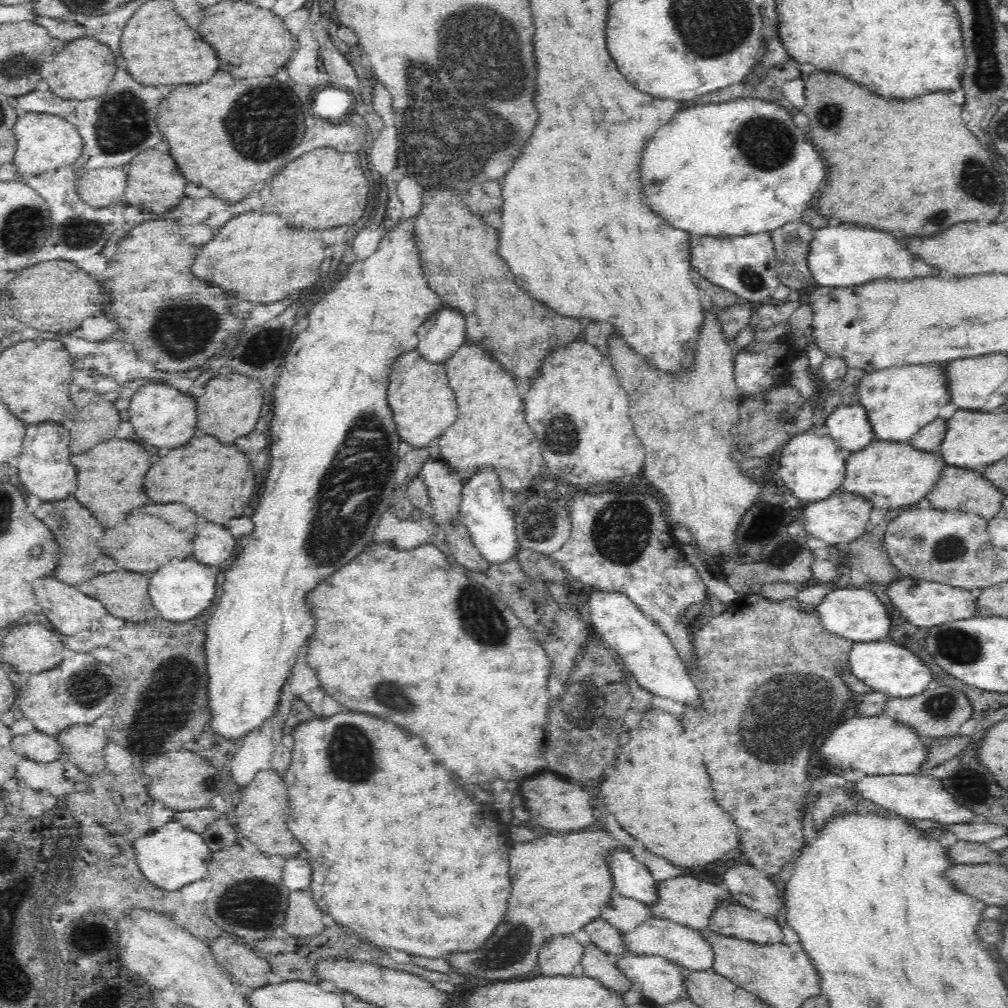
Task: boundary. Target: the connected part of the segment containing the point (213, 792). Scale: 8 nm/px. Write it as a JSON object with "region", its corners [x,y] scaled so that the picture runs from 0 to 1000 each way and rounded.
{"region":[[[186,744],[165,746],[161,750],[149,752],[143,758],[143,766],[149,770],[147,786],[155,794],[161,795],[172,805],[194,804],[208,800],[208,794],[218,787],[220,771],[218,764],[204,756],[200,750]]]}

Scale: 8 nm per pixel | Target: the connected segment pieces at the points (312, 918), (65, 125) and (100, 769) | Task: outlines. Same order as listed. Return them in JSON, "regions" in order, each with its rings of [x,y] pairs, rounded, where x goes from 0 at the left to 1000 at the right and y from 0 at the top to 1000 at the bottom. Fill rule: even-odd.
{"regions":[[[[307,882],[289,884],[280,927],[304,931],[317,927],[321,919],[320,906],[311,893],[309,884]]],[[[25,112],[17,117],[13,127],[17,148],[13,162],[20,174],[41,174],[42,171],[56,170],[75,161],[84,145],[80,132],[68,119],[61,115],[44,112]]],[[[76,718],[56,728],[62,739],[60,754],[72,756],[82,768],[99,769],[105,766],[102,742],[106,732],[103,723],[92,718]]]]}

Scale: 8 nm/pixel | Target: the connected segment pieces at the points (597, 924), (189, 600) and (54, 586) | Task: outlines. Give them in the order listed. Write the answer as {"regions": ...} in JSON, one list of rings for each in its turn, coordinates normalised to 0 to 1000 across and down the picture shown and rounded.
{"regions":[[[[596,910],[579,920],[583,929],[587,931],[586,936],[604,949],[607,947],[617,948],[621,944],[617,925]]],[[[171,556],[149,573],[149,593],[163,615],[183,618],[214,598],[215,571],[218,563],[206,563],[194,556]]],[[[40,573],[40,575],[34,575],[34,587],[36,587],[37,597],[40,597],[42,601],[42,608],[46,609],[46,612],[54,621],[58,627],[65,629],[65,631],[75,631],[75,635],[79,633],[77,629],[81,629],[81,643],[74,645],[75,647],[87,647],[89,651],[93,651],[93,643],[97,643],[97,639],[89,639],[89,631],[93,631],[93,627],[97,627],[97,623],[100,623],[101,618],[99,613],[107,610],[107,604],[104,599],[77,587],[74,580],[68,580],[64,577],[60,577],[56,573]]]]}

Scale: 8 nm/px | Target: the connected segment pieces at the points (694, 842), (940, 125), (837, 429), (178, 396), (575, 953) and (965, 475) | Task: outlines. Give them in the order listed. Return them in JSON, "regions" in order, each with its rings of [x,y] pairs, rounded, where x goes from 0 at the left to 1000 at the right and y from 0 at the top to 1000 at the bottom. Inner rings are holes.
{"regions":[[[[647,700],[639,708],[635,720],[625,724],[625,736],[617,739],[617,744],[613,742],[612,748],[615,746],[615,750],[611,766],[603,774],[596,775],[597,782],[594,784],[599,788],[595,791],[598,797],[601,796],[603,806],[609,808],[617,821],[635,833],[645,845],[665,853],[675,861],[694,859],[695,862],[707,857],[712,851],[732,845],[734,835],[728,813],[724,813],[724,808],[720,808],[720,804],[714,802],[708,794],[708,784],[696,756],[696,748],[685,748],[690,744],[687,740],[683,742],[683,738],[690,736],[681,728],[681,722],[671,714],[671,710]]],[[[812,71],[812,73],[806,73],[799,81],[800,105],[795,107],[796,112],[804,117],[804,139],[806,141],[835,141],[835,143],[808,143],[808,147],[817,155],[817,159],[821,163],[819,185],[812,196],[812,210],[813,212],[817,212],[819,216],[835,216],[837,220],[847,220],[847,222],[865,222],[865,224],[877,226],[881,230],[897,228],[899,234],[923,234],[923,232],[935,230],[937,226],[946,224],[948,220],[964,220],[964,218],[972,218],[972,216],[980,216],[980,218],[976,218],[977,220],[989,220],[998,196],[997,183],[994,182],[992,171],[986,166],[980,149],[976,148],[978,135],[975,129],[974,137],[972,137],[974,143],[972,143],[968,139],[968,135],[954,121],[952,109],[955,109],[955,106],[944,103],[942,95],[938,91],[919,93],[919,95],[913,95],[911,99],[877,99],[877,97],[861,91],[859,87],[847,83],[845,79],[839,79],[829,73]]],[[[854,401],[835,402],[819,416],[823,434],[840,450],[854,447],[869,437],[861,409]]],[[[153,378],[140,383],[131,393],[125,414],[133,421],[133,431],[139,437],[145,437],[149,442],[155,444],[177,444],[185,440],[194,429],[194,399],[192,395],[177,389],[177,386]]],[[[568,928],[549,929],[535,942],[534,959],[540,968],[562,968],[576,956],[579,938]]],[[[940,461],[938,468],[933,471],[929,483],[922,488],[918,494],[923,498],[923,502],[927,504],[938,505],[956,505],[958,508],[976,512],[979,515],[990,512],[993,508],[995,498],[999,490],[985,477],[980,476],[974,466],[956,465],[953,463]]]]}

